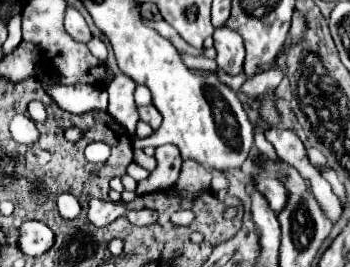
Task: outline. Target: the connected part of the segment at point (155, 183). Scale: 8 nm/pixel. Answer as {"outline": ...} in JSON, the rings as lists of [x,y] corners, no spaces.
{"outline":[[[163,145],[155,149],[155,159],[157,159],[157,167],[153,169],[151,177],[139,183],[139,189],[159,189],[159,187],[171,187],[177,177],[179,177],[179,169],[181,163],[179,161],[179,149],[175,149],[173,145]]]}

